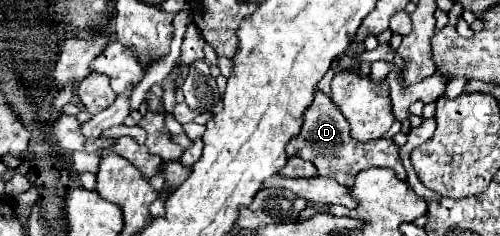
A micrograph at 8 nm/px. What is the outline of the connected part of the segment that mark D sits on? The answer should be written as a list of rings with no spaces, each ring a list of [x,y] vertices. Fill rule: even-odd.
[[[316,92],[314,94],[314,102],[306,108],[304,112],[304,124],[302,124],[302,130],[298,136],[292,138],[292,142],[286,146],[286,154],[292,158],[292,156],[302,156],[304,160],[326,160],[326,162],[314,162],[316,170],[320,176],[330,176],[334,178],[336,182],[340,182],[342,186],[352,186],[352,180],[356,176],[356,172],[360,170],[366,170],[366,168],[372,168],[372,166],[384,166],[384,168],[392,168],[396,172],[396,176],[400,180],[406,178],[406,172],[404,172],[404,166],[402,166],[402,160],[398,156],[398,146],[388,140],[386,146],[384,146],[384,160],[386,162],[370,162],[368,160],[368,144],[362,144],[362,142],[356,142],[352,136],[350,136],[350,126],[344,118],[344,114],[340,112],[340,108],[330,100],[330,96],[326,96],[324,92]]]

